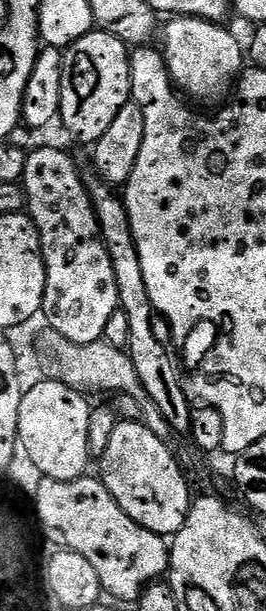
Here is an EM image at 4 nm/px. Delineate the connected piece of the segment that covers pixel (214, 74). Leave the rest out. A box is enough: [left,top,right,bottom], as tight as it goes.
[161,17,245,100]

